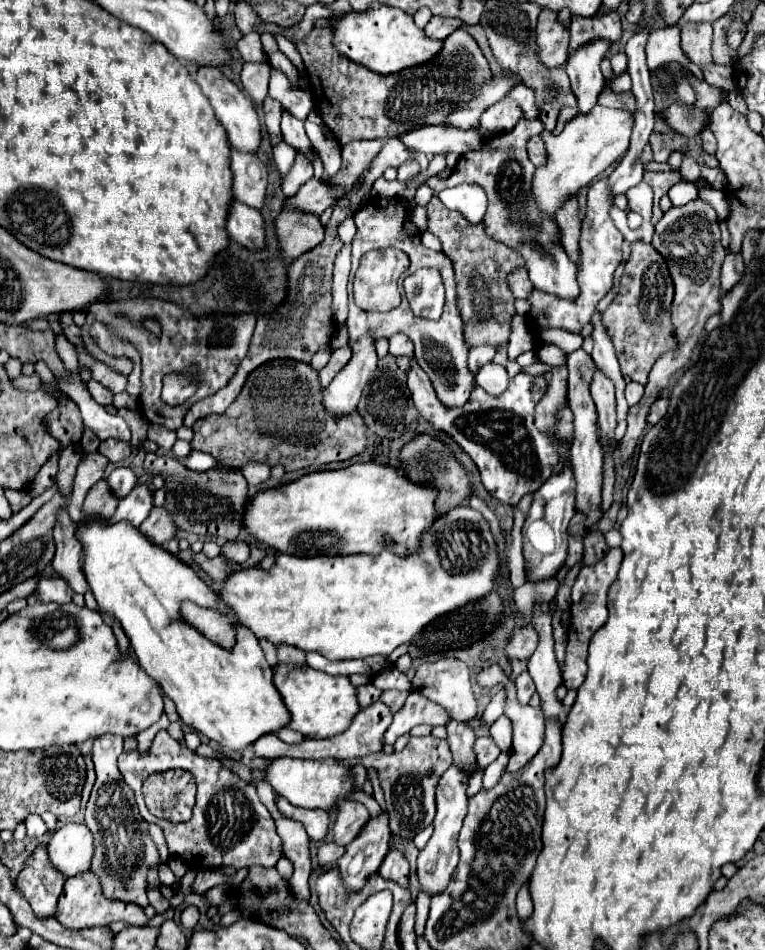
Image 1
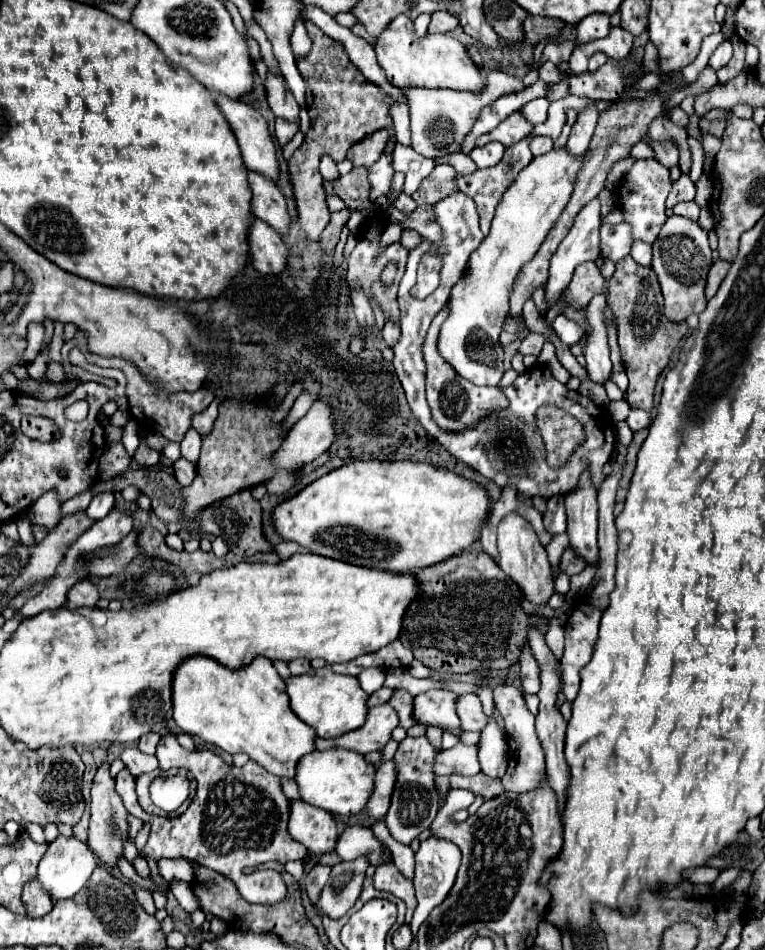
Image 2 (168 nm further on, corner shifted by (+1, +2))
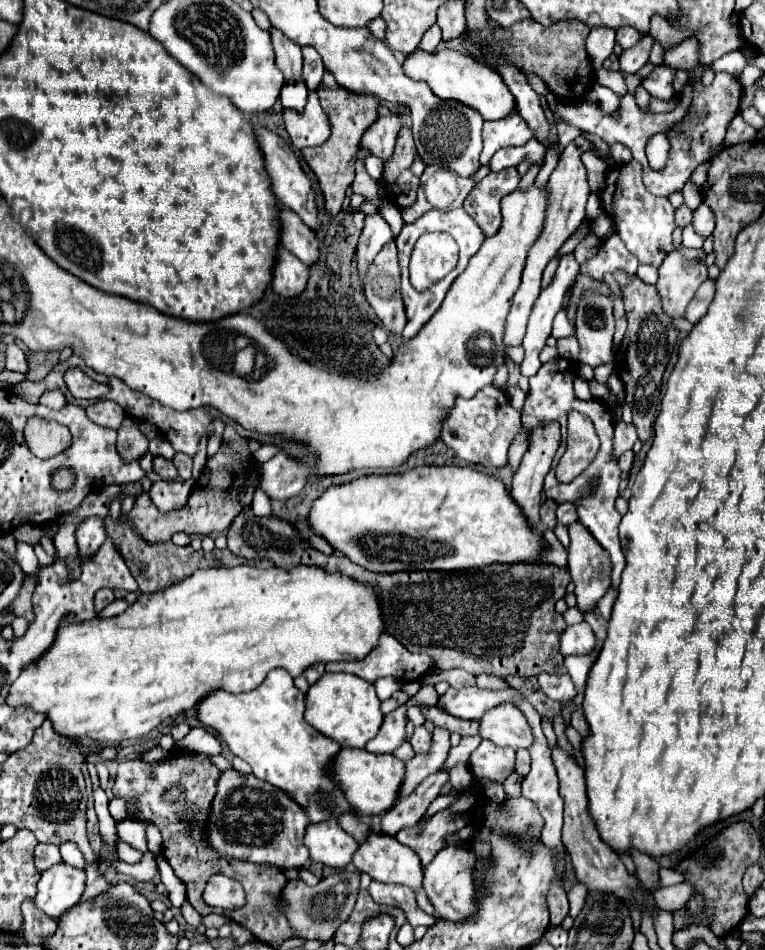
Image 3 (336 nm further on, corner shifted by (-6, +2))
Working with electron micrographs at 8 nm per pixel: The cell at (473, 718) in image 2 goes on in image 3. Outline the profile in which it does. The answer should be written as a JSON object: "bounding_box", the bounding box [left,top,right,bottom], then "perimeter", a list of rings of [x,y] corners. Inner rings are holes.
{"bounding_box":[480,705,532,749],"perimeter":[[[498,705],[480,719],[480,737],[510,749],[530,749],[532,727],[516,705]]]}

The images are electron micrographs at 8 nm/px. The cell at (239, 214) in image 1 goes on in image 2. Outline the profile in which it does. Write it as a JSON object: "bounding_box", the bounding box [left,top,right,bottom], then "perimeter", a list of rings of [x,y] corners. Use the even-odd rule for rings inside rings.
{"bounding_box":[247,217,287,275],"perimeter":[[[255,217],[247,241],[251,249],[249,259],[257,271],[265,275],[277,275],[285,269],[287,247],[281,241],[281,235],[271,225],[265,225],[265,221]]]}

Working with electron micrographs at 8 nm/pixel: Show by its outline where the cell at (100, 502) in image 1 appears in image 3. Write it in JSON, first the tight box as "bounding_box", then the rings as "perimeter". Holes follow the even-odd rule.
{"bounding_box":[10,579,36,621],"perimeter":[[[24,579],[24,585],[22,585],[18,597],[10,605],[10,609],[16,617],[24,617],[26,621],[32,621],[32,593],[34,593],[34,587],[36,587],[36,579]]]}

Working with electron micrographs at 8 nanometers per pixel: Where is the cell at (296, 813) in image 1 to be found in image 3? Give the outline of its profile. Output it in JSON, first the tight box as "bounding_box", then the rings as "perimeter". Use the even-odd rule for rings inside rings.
{"bounding_box":[304,821,358,869],"perimeter":[[[324,821],[318,825],[308,825],[304,845],[310,851],[310,859],[332,869],[344,869],[350,861],[358,843],[342,831],[336,821]]]}

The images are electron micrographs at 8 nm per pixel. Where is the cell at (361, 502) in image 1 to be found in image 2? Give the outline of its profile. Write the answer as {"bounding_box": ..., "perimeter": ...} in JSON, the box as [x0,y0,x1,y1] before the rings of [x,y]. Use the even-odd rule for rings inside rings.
{"bounding_box":[271,461,489,573],"perimeter":[[[353,461],[281,501],[273,507],[271,521],[285,541],[295,541],[311,553],[361,567],[405,573],[449,559],[453,553],[479,541],[479,531],[487,513],[489,499],[485,489],[447,469],[415,461]]]}

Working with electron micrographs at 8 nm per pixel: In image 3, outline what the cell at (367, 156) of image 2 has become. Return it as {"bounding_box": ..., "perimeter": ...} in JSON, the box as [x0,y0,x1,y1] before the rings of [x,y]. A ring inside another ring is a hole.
{"bounding_box":[360,113,402,161],"perimeter":[[[390,113],[386,117],[378,117],[364,133],[360,145],[368,149],[372,155],[386,161],[394,153],[396,135],[402,127],[402,119],[398,113]]]}

